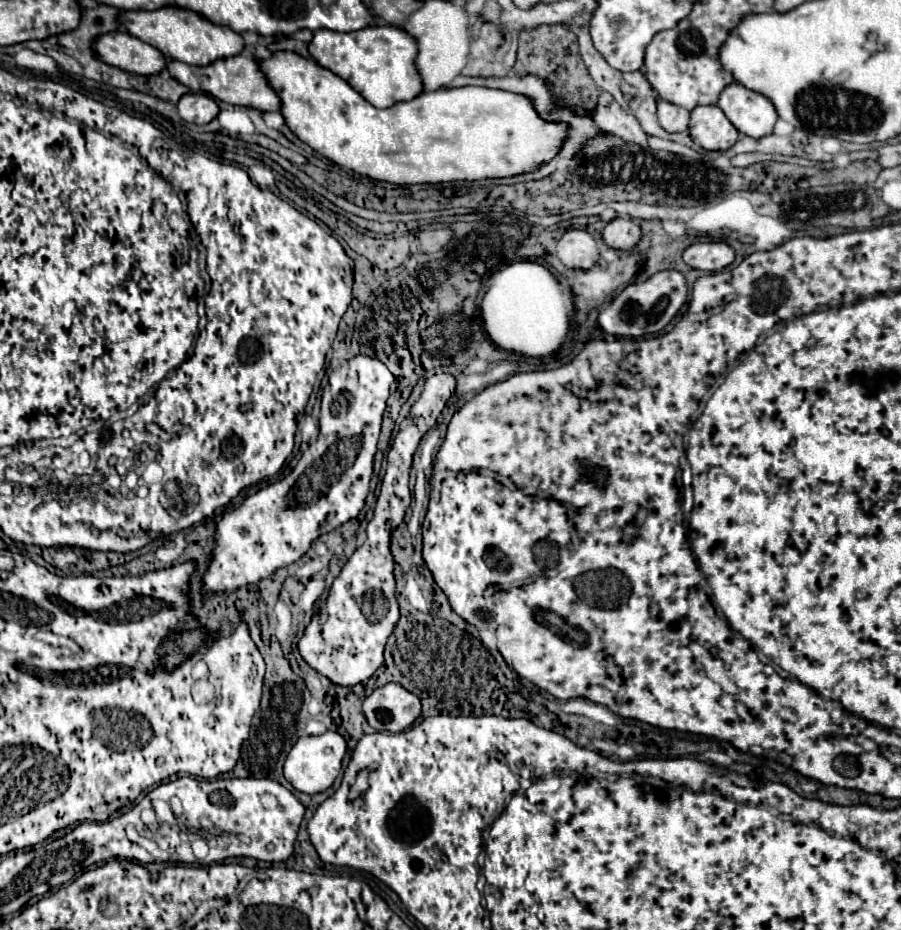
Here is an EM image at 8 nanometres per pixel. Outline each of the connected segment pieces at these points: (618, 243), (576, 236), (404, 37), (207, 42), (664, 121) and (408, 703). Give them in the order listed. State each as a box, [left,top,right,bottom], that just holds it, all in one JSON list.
[[602,218,642,250],[556,230,598,270],[308,26,424,108],[120,8,244,66],[658,100,690,132],[362,682,420,732]]

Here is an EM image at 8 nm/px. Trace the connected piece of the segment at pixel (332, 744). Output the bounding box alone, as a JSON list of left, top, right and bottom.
[284,730,346,794]

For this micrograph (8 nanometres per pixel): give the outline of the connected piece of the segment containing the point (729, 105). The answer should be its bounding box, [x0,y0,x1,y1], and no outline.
[718,82,778,138]

